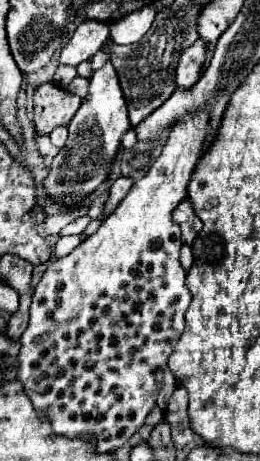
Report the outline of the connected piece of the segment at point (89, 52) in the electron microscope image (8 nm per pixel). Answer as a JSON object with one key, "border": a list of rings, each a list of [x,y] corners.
{"border":[[[85,19],[63,47],[59,55],[59,65],[73,65],[77,67],[81,61],[93,57],[97,49],[109,39],[109,25],[101,21]]]}

